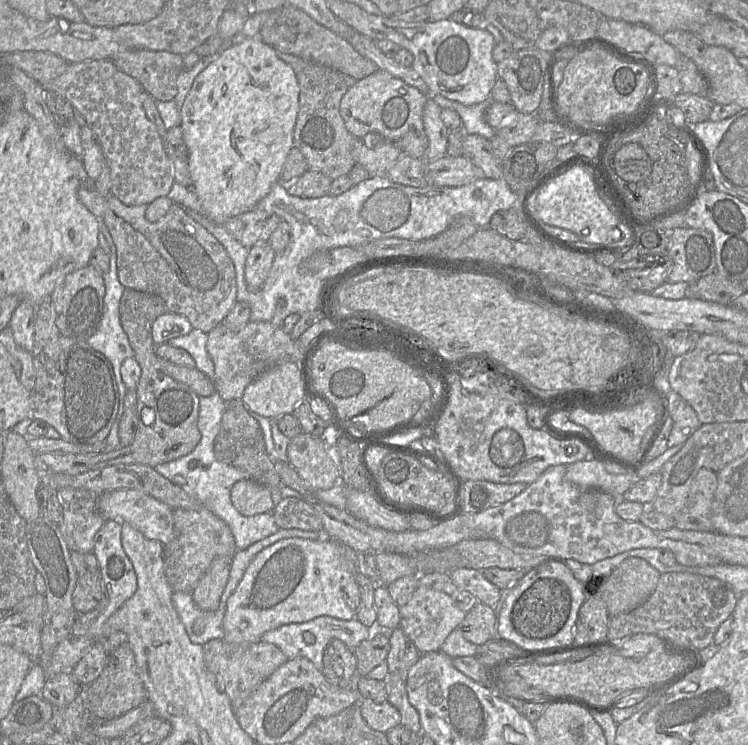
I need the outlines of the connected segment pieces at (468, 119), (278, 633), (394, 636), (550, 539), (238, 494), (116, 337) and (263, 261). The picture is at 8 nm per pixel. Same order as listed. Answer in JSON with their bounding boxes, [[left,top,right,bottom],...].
[[430,94,496,139],[261,616,373,671],[387,627,421,680],[472,464,722,567],[231,479,274,517],[87,254,134,451],[244,241,275,291]]

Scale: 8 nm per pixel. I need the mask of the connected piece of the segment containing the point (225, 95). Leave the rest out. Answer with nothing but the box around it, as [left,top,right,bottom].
[180,37,300,225]

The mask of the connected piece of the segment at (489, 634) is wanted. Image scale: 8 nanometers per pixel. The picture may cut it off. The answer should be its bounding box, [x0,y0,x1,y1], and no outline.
[458,602,496,646]

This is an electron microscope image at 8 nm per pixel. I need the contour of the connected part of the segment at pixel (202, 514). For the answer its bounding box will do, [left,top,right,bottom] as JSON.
[164,509,237,592]

